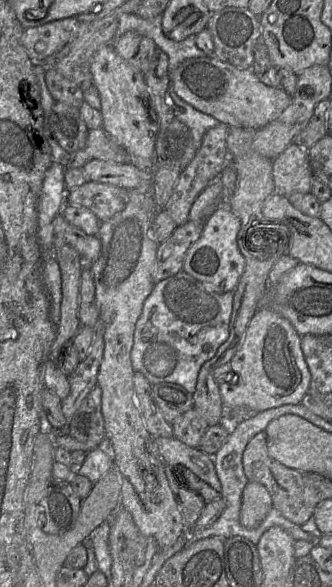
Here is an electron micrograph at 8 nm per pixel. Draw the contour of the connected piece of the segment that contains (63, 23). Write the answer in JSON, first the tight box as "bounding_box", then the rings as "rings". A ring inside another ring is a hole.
{"bounding_box":[22,17,81,64],"rings":[[[70,17],[35,28],[25,28],[22,45],[30,60],[42,64],[47,57],[61,50],[75,37],[81,23],[78,17]]]}

